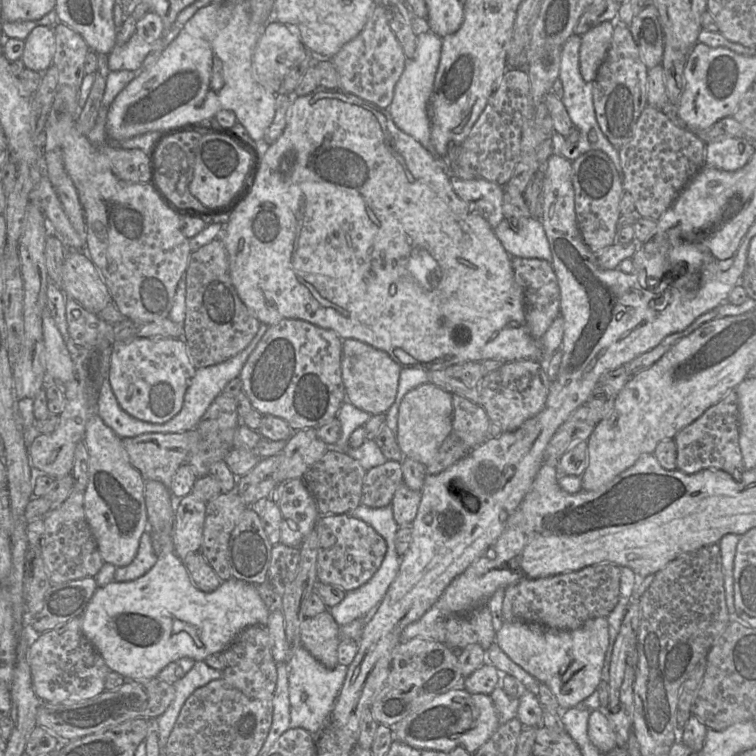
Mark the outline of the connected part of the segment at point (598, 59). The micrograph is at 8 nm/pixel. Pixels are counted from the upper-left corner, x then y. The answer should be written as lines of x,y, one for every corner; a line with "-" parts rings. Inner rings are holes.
604,21
581,36
579,65
582,78
593,83
610,46
615,21

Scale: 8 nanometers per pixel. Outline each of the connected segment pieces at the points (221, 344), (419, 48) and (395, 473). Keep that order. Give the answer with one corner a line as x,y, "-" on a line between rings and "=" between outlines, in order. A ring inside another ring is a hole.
221,238
191,253
184,279
186,314
183,339
195,369
214,366
243,351
257,334
261,322
241,301
232,284
229,257
=
431,31
417,36
414,57
411,59
406,58
404,70
395,85
393,99
388,111
395,125
415,138
449,173
446,158
439,156
432,144
429,118
429,106
441,57
442,39
=
388,460
366,471
360,502
370,508
388,506
401,483
403,483
401,462

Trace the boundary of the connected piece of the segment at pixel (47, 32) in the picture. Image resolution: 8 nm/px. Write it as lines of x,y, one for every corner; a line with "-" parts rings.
37,26
24,40
21,60
27,69
44,73
53,65
55,49
53,27

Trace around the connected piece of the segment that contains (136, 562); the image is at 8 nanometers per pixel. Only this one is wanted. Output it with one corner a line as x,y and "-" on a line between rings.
145,531
140,539
139,548
134,560
128,566
117,567
114,581
126,582
145,575
157,562
149,531

